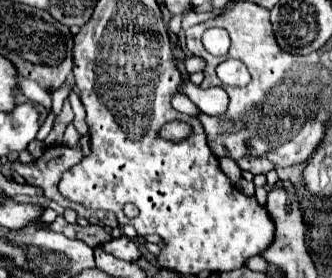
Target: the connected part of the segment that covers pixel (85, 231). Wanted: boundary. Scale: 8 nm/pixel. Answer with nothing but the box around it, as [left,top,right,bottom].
[47,217,111,247]

